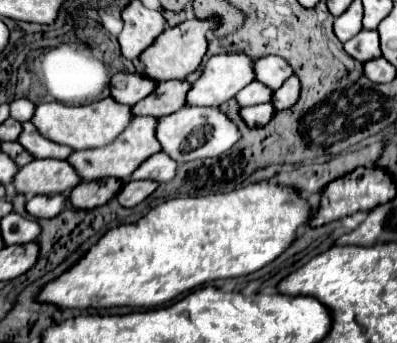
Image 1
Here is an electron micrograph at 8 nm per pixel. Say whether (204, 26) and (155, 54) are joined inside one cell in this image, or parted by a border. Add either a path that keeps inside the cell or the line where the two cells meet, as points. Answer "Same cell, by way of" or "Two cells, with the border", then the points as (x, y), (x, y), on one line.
Same cell, by way of (164, 55)

